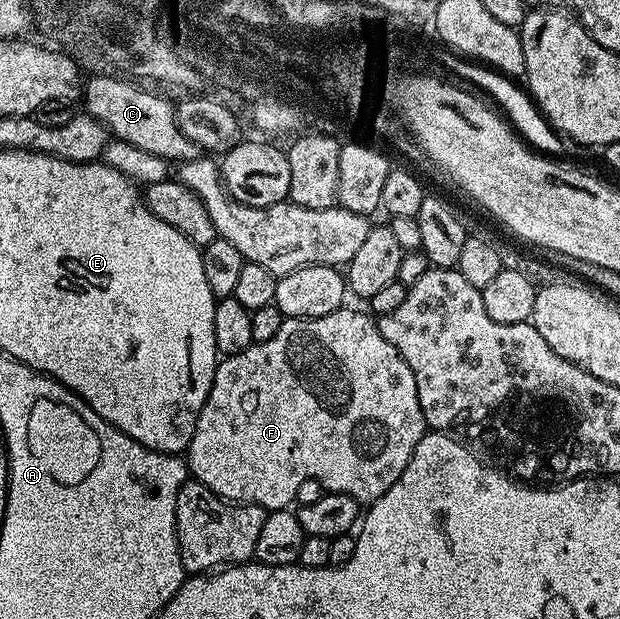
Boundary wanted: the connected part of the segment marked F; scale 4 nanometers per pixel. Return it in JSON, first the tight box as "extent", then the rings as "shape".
{"extent":[186,306,426,510],"shape":[[[342,306],[322,318],[286,318],[274,338],[261,344],[253,343],[246,350],[242,350],[242,354],[223,357],[217,363],[210,394],[198,414],[196,429],[186,449],[186,463],[191,479],[204,484],[223,500],[233,504],[256,504],[265,510],[287,509],[295,501],[298,486],[302,486],[302,482],[307,480],[318,481],[329,492],[346,494],[361,506],[371,506],[378,498],[382,498],[382,494],[386,494],[386,490],[390,490],[390,486],[394,486],[394,482],[398,482],[402,470],[406,470],[406,462],[410,462],[426,431],[422,406],[418,402],[418,386],[402,354],[398,354],[398,350],[394,350],[394,346],[390,346],[390,342],[382,338],[379,323],[367,311],[359,312],[356,308],[348,307]]]}

